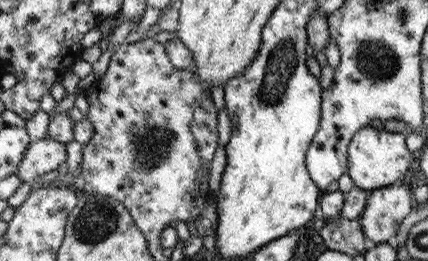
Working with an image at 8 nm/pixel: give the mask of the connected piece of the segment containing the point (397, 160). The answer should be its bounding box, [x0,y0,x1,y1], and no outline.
[348,126,411,192]

